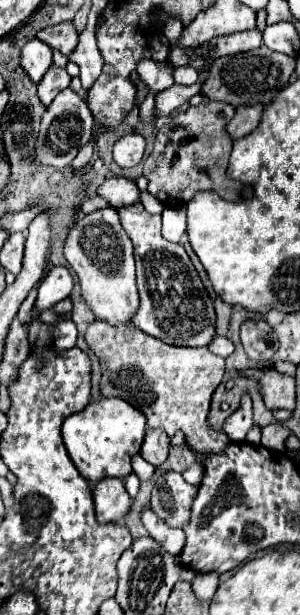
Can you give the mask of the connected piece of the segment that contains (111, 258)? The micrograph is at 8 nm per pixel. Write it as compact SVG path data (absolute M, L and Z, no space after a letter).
M104 208L82 216L66 238L64 256L76 272L82 286L82 298L96 320L102 320L110 326L132 324L132 318L140 306L140 298L136 288L132 242L124 234L118 212L114 208Z

